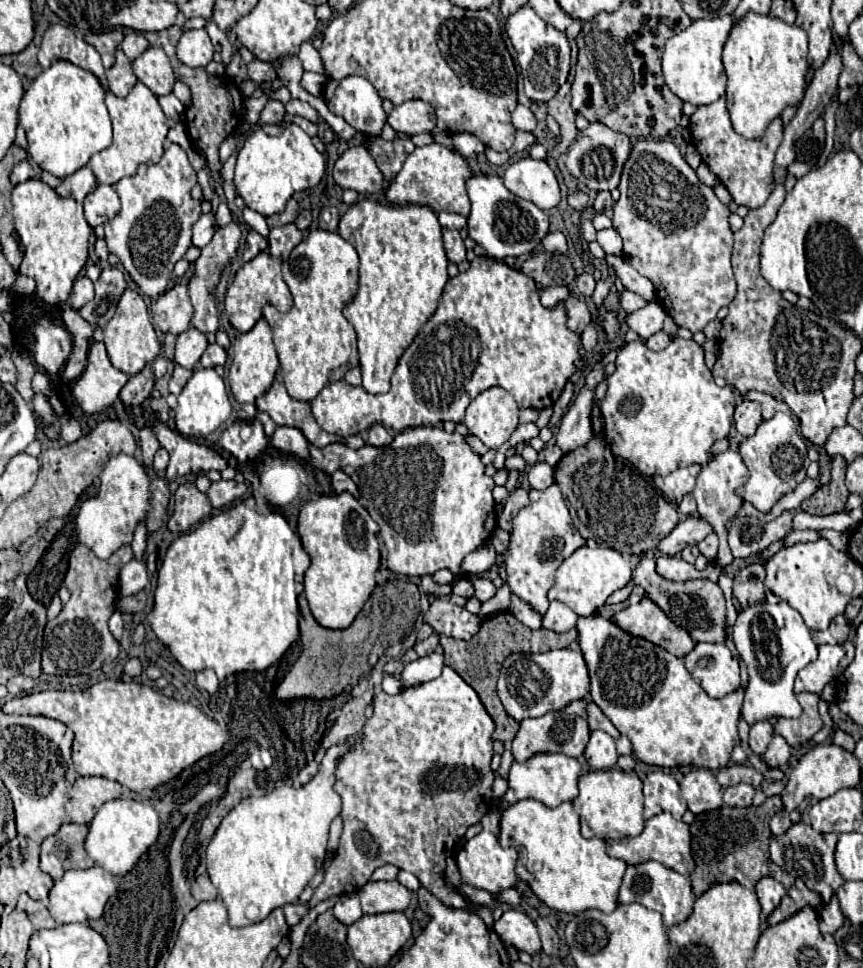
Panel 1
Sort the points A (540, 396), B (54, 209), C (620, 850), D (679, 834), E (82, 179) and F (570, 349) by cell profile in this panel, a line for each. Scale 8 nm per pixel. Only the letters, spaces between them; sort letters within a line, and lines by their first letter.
A F
B
C D
E

